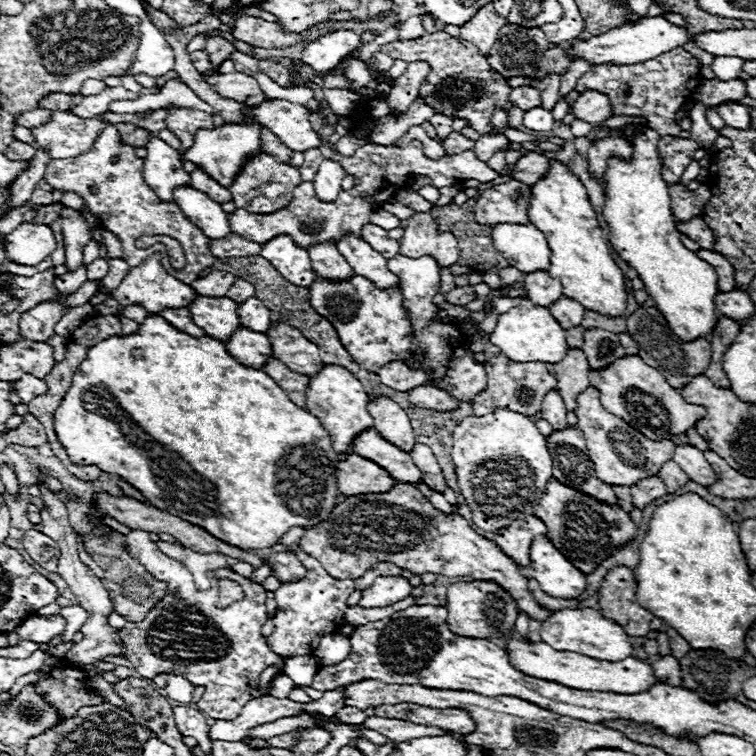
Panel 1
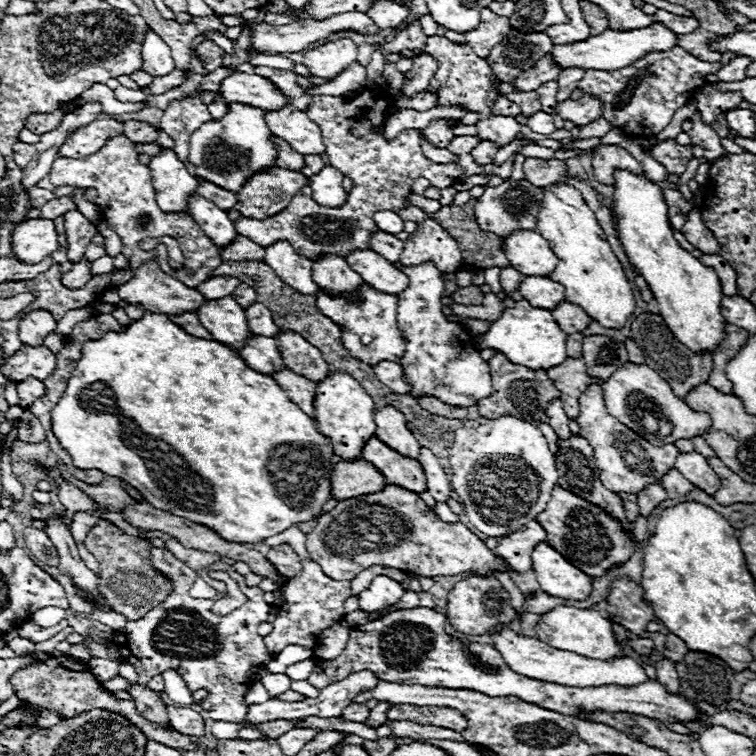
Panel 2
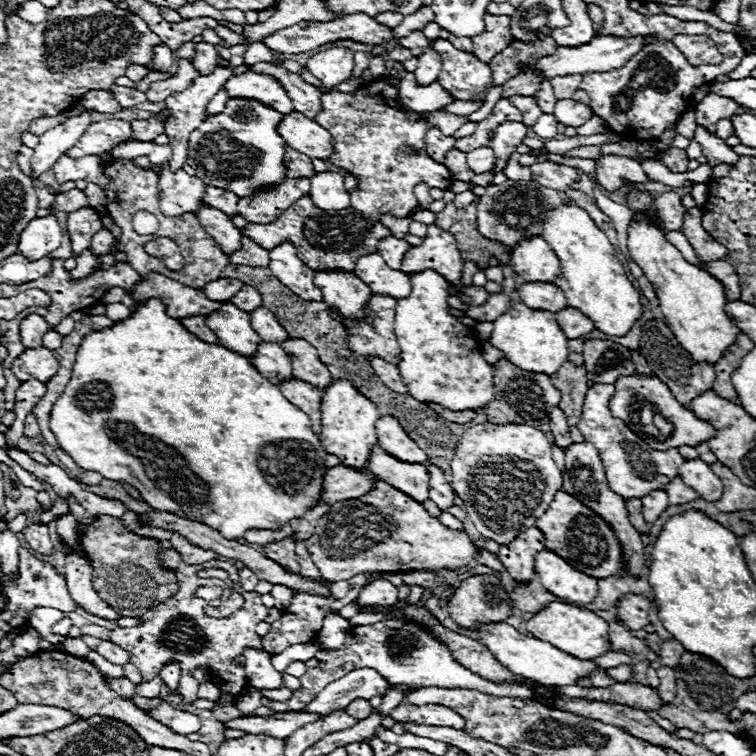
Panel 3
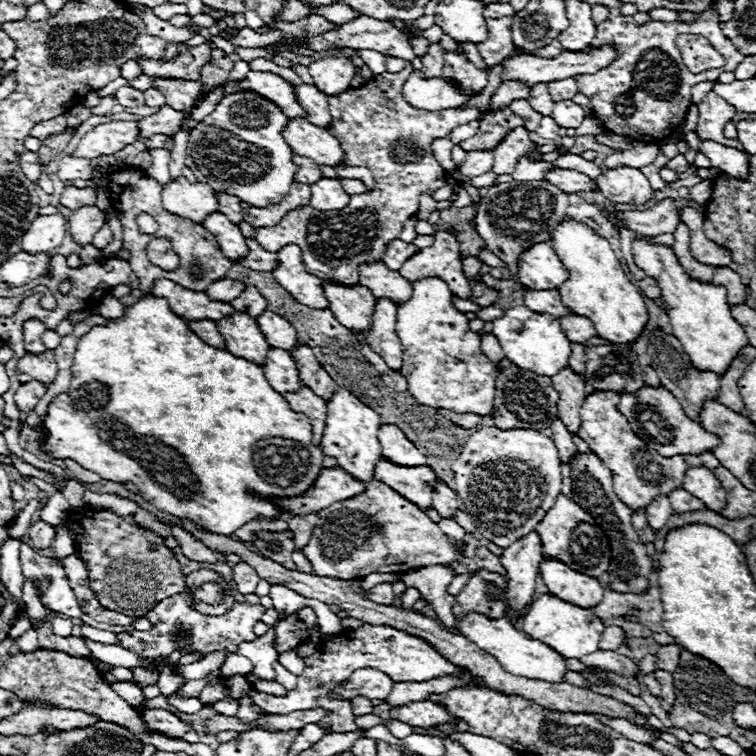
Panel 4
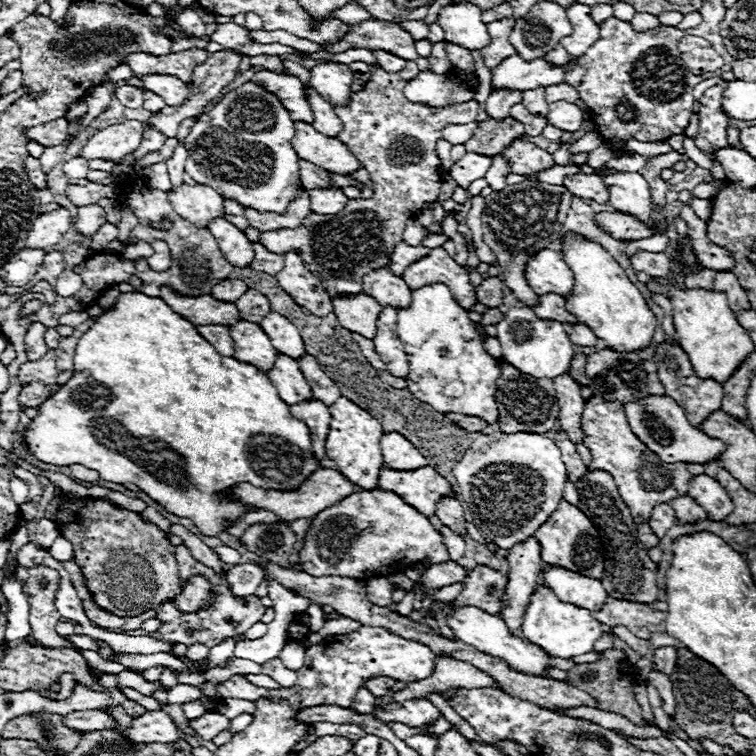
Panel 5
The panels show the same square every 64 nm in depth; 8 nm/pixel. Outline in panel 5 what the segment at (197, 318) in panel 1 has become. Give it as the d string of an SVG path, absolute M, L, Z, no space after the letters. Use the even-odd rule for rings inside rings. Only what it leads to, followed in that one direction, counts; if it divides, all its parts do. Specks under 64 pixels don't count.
M238 320L234 326L228 326L228 332L234 340L234 358L254 362L254 366L258 366L262 372L268 372L270 366L274 366L274 354L278 352L258 324Z

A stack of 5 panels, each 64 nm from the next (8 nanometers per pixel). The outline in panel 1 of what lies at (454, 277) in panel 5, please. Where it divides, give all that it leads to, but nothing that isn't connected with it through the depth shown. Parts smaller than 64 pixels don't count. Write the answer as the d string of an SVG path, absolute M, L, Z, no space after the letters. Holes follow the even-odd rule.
M414 212L400 238L400 254L418 258L420 254L434 254L440 266L452 266L460 258L458 242L450 232L438 232L436 222L428 212Z

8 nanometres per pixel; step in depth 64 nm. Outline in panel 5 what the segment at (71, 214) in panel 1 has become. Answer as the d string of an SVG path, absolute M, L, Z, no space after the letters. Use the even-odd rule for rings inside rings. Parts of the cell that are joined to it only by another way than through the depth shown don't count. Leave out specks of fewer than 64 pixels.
M90 204L90 206L82 206L78 208L76 214L76 222L72 224L82 236L94 236L98 232L98 228L106 222L106 212L104 208L100 208L98 204Z

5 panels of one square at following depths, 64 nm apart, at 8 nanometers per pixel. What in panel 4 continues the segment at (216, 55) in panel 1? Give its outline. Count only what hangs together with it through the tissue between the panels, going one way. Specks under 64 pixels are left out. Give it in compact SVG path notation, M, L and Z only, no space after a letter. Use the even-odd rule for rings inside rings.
M210 44L192 46L188 52L176 56L170 62L162 60L138 60L144 74L150 76L170 76L170 78L186 78L186 80L198 80L202 66L210 62L212 48Z

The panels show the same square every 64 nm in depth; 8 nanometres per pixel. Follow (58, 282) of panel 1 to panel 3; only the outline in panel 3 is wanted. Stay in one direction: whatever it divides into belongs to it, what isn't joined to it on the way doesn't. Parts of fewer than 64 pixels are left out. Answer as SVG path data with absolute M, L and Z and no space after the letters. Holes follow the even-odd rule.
M86 250L82 256L78 256L78 264L74 270L70 270L70 276L72 280L86 278L94 268L96 268L96 258L90 254L90 250Z

